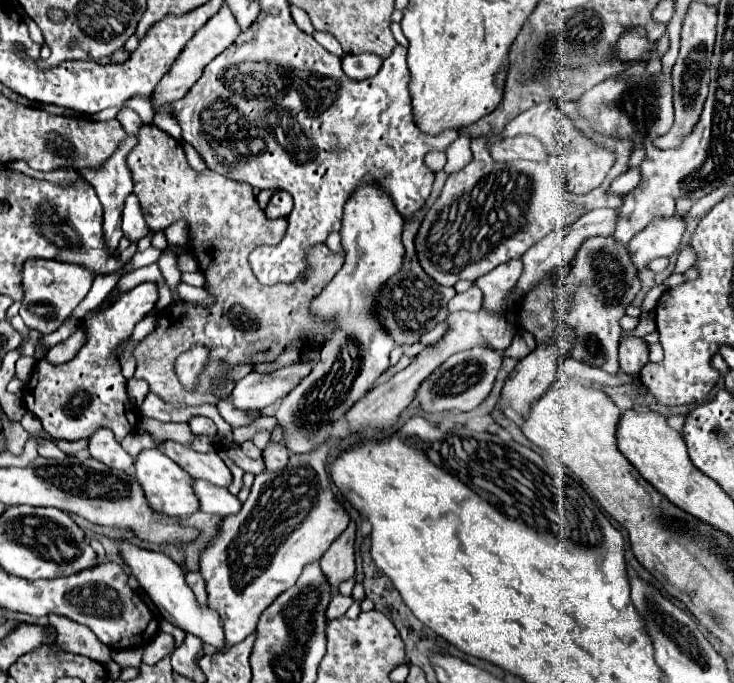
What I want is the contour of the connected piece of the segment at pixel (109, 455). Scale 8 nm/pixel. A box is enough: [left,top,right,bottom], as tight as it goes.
[89,428,135,470]

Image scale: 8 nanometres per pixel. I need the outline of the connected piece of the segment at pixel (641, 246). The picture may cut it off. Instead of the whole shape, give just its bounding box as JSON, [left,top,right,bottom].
[629,212,689,270]

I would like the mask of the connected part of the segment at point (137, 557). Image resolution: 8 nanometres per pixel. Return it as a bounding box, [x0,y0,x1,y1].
[117,542,227,650]

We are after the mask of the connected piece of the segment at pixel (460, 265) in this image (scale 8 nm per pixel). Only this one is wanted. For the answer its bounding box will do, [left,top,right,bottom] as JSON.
[415,101,633,286]

